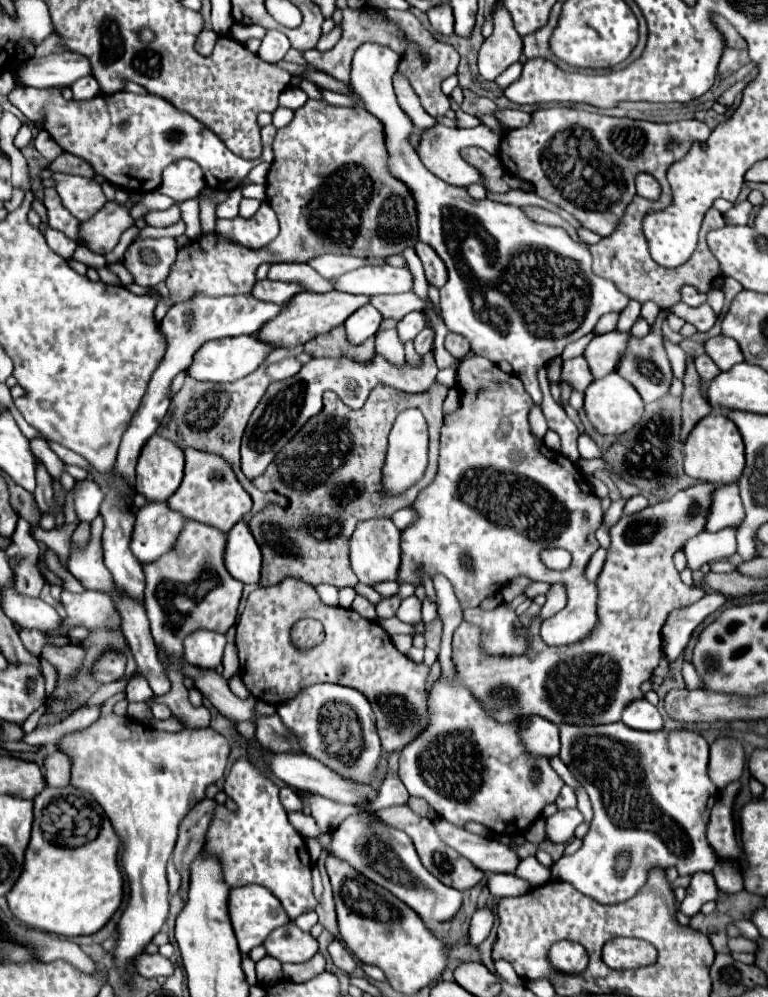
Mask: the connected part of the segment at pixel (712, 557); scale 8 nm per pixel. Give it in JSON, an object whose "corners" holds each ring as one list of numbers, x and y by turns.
{"corners":[[723,528,715,534,701,532,693,540,687,540,683,546,683,552,687,556,689,568,697,570,703,566,703,562,715,562,735,554,737,552,735,534,737,534,737,528]]}

